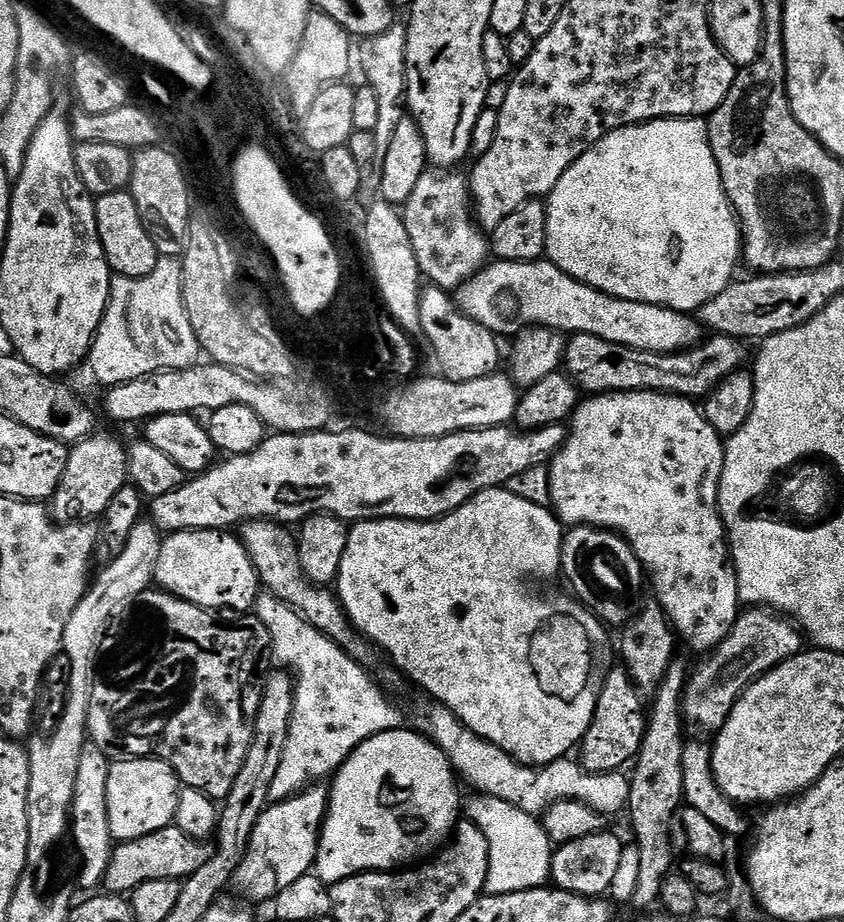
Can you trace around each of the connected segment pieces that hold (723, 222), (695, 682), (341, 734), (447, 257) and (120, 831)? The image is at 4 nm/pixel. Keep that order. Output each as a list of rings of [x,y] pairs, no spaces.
[[[669,118],[666,120],[650,120],[647,124],[633,124],[626,128],[619,128],[616,132],[609,132],[599,140],[582,158],[578,158],[558,178],[558,186],[546,198],[546,246],[547,259],[559,266],[570,278],[582,282],[586,286],[598,289],[611,296],[617,296],[630,302],[643,304],[661,304],[675,312],[695,313],[710,298],[718,298],[722,290],[733,283],[732,271],[736,268],[736,260],[742,256],[742,241],[740,238],[740,222],[736,219],[736,211],[724,192],[722,178],[718,170],[718,162],[712,153],[708,141],[708,126],[700,118]]]
[[[752,606],[741,611],[728,637],[707,653],[697,668],[695,665],[691,669],[688,684],[684,688],[682,705],[682,720],[687,731],[709,734],[719,732],[740,695],[759,676],[765,676],[782,661],[799,654],[805,644],[801,629],[791,619],[760,606]]]
[[[261,594],[256,598],[254,616],[270,630],[275,663],[290,670],[296,681],[290,738],[286,738],[278,775],[270,786],[270,801],[289,800],[305,788],[327,781],[359,744],[383,731],[405,727],[403,710],[388,697],[391,695],[381,687],[377,677],[375,680],[365,665],[310,626],[286,601]]]
[[[429,170],[422,174],[422,178],[418,178],[418,187],[414,189],[414,194],[410,194],[410,198],[402,205],[402,215],[406,222],[406,234],[410,234],[410,246],[414,246],[414,258],[418,258],[418,266],[421,273],[425,277],[428,276],[433,285],[437,288],[445,290],[459,290],[463,284],[467,283],[472,276],[477,276],[478,273],[485,268],[490,260],[490,240],[486,235],[485,229],[481,228],[475,215],[474,205],[472,203],[472,194],[470,191],[470,180],[467,175],[464,176],[460,170]]]
[[[120,758],[106,778],[106,810],[110,810],[110,830],[116,842],[137,840],[169,827],[175,821],[180,797],[179,776],[165,760]]]

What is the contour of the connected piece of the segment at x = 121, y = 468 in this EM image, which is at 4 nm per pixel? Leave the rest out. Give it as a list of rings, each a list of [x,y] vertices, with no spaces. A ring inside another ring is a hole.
[[[100,435],[87,436],[71,445],[62,482],[50,501],[52,519],[61,524],[92,522],[103,517],[106,506],[110,506],[110,498],[114,498],[128,480],[127,453],[123,445],[110,436]]]

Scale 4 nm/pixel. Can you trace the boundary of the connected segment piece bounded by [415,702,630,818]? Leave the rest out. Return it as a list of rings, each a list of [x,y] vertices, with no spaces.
[[[428,702],[417,714],[416,724],[415,727],[440,748],[456,776],[464,784],[468,783],[473,793],[502,798],[502,802],[510,802],[510,806],[518,806],[518,810],[526,810],[531,816],[539,817],[547,808],[563,800],[582,802],[605,818],[619,812],[621,815],[628,807],[630,779],[623,771],[588,772],[576,758],[555,760],[540,768],[520,764],[506,754],[504,748],[494,746],[478,735],[475,728],[467,728],[461,717],[439,702]]]

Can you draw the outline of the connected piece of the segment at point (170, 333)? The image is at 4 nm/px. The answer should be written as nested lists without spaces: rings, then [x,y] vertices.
[[[161,258],[146,278],[131,280],[116,276],[113,279],[108,308],[88,349],[86,364],[92,367],[92,376],[98,383],[111,386],[152,376],[155,372],[190,368],[200,351],[184,305],[183,263],[176,258]]]

